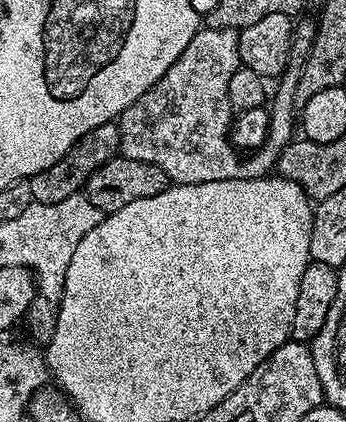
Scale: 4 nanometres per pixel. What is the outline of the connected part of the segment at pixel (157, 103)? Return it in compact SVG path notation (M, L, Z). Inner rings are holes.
M203 26L188 41L184 53L172 61L172 69L144 92L138 100L117 120L120 129L120 151L125 158L136 161L148 161L164 169L166 176L175 184L207 183L208 181L228 181L229 179L260 179L269 176L272 171L266 163L258 159L246 159L238 148L230 142L230 124L235 112L228 101L228 83L232 73L240 66L242 58L238 52L238 31L234 29L212 29Z

